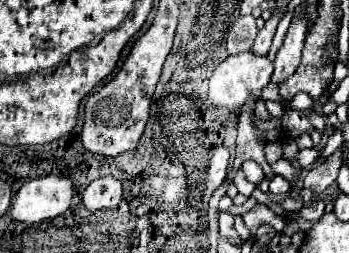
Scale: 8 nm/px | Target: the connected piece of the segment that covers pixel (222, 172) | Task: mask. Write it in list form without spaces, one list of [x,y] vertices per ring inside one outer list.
[[[217,145],[213,149],[213,157],[207,168],[207,177],[205,177],[205,191],[203,191],[203,215],[207,215],[208,201],[213,191],[223,183],[223,179],[229,173],[229,149],[225,145]]]

